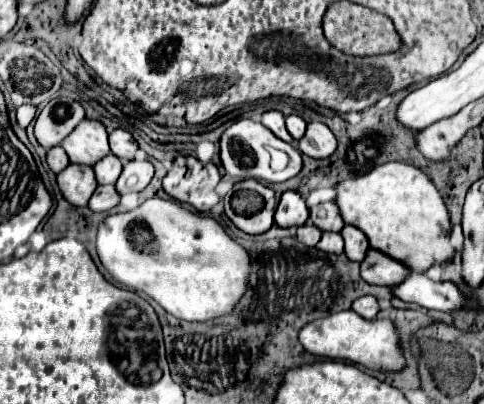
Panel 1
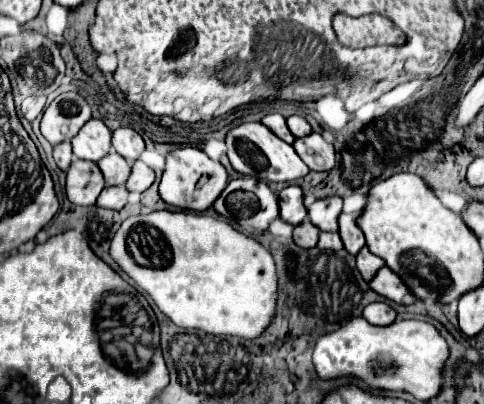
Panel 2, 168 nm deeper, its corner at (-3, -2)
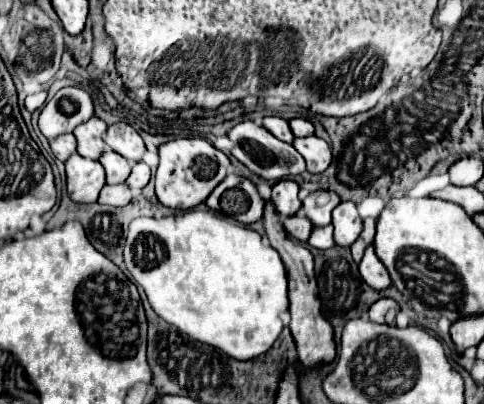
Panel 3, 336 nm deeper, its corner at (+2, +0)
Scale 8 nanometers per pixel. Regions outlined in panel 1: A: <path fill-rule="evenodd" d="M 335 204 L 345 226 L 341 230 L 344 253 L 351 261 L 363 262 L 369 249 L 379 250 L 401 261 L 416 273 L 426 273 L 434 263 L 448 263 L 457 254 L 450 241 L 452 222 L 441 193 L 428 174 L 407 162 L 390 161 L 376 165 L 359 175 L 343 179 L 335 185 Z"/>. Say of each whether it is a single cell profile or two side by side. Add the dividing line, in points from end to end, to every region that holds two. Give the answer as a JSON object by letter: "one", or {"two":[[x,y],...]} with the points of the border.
{"A":{"two":[[345,225],[352,224],[358,227],[366,237],[370,248]]}}

